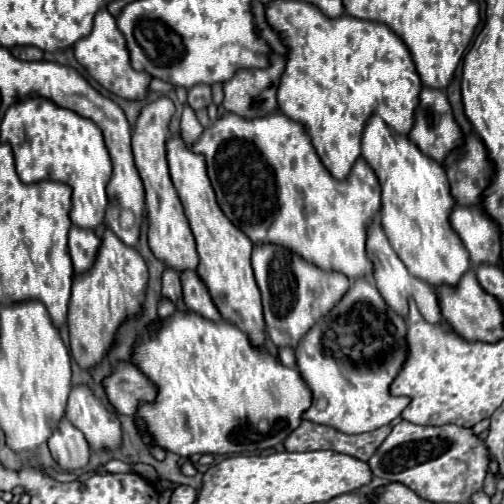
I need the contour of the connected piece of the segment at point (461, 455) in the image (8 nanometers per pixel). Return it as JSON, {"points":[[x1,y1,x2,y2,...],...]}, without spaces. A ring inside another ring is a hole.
{"points":[[401,421,393,427,389,437,367,463,373,475,387,481,399,481,425,501,471,503,471,495,483,489,489,461,491,453,485,441,475,435,473,429,465,429,455,423,431,427]]}

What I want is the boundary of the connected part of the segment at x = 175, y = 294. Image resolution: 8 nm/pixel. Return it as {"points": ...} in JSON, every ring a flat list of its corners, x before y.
{"points":[[171,267,163,271,163,297,177,301,181,297,181,287,179,287,179,273]]}

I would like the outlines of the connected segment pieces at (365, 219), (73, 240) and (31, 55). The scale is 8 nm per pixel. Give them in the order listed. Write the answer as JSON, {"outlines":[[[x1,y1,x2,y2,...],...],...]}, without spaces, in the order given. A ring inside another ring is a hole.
{"outlines":[[[273,111,267,117,255,119,223,113,211,127,201,133,191,151,205,157,207,175,211,179,221,211,255,245,281,245,325,271,343,271,343,275,349,279,371,277,371,261,365,255,365,239,367,223,371,223,371,217,379,211,381,191,375,173,361,157,355,161,347,179,339,181,331,177,315,155,315,149,311,147,311,139,303,131,303,125,287,119,287,115,281,111]],[[73,225,69,231,67,247,73,271,75,275,79,275,87,271,87,267,91,267,91,263,95,261,95,251,99,249,99,237,91,229,79,229]],[[13,47,11,53,23,61,41,61,43,59,43,51,39,47]]]}

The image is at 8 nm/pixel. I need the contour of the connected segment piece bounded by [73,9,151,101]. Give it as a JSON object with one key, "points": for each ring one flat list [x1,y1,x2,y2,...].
{"points":[[99,9,95,13,95,19,93,19,93,31,85,37,85,39,79,39,75,45,73,45,73,53,75,53,75,59,89,71,89,75,99,83,103,85,107,91,123,97,123,99,145,99,145,95,149,93,147,87,149,87,149,81,151,77,143,71,135,71,129,63,129,55,127,55,127,47,125,47,125,39,121,35,121,31,117,29,117,23,115,23,115,17,107,11,107,9]]}

